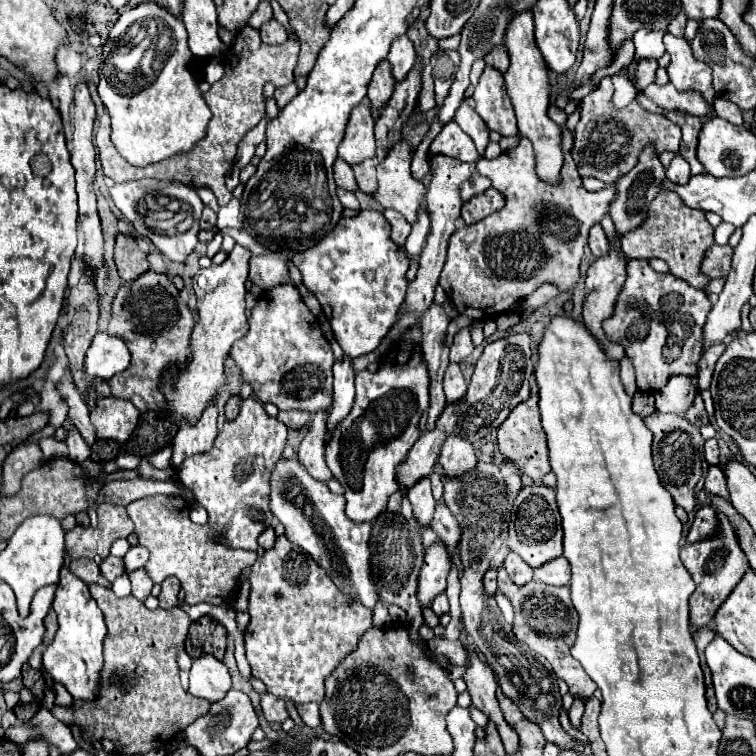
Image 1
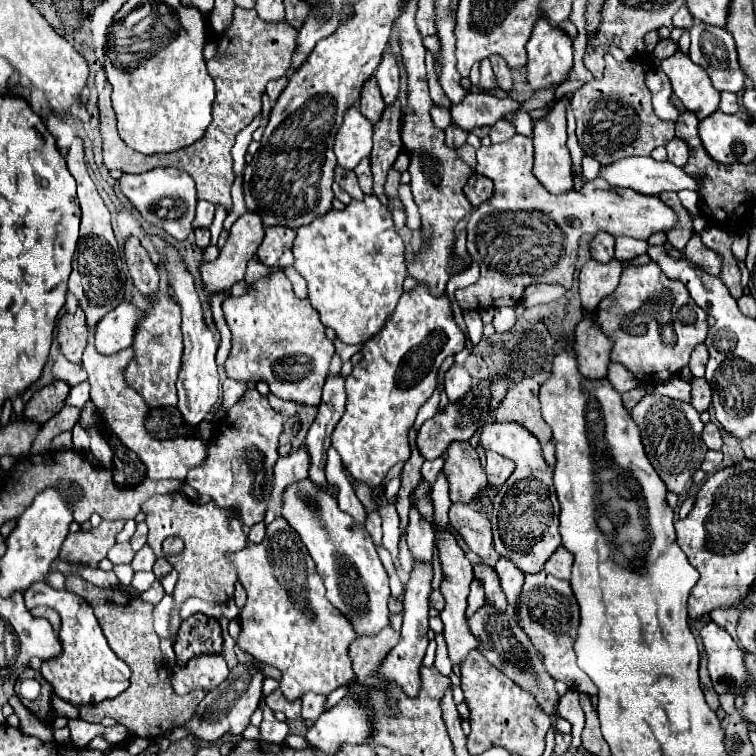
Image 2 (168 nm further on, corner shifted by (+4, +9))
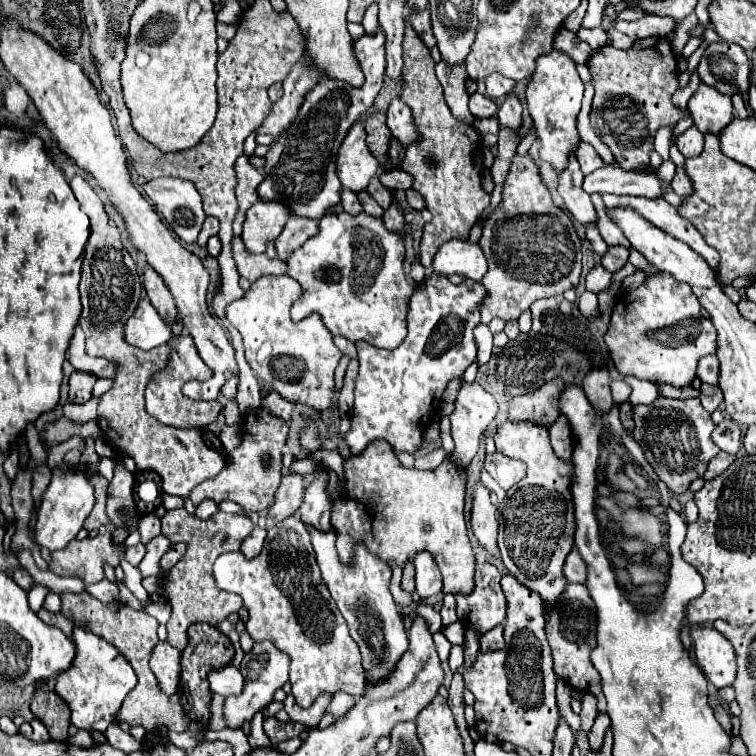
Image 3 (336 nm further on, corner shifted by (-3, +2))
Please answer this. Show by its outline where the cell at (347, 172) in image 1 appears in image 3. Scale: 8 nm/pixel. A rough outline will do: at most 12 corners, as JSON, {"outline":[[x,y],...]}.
{"outline":[[365,190],[357,192],[363,210],[381,216],[383,208]]}

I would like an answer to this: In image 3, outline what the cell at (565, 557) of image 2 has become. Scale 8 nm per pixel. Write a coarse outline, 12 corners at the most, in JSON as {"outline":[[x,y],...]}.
{"outline":[[573,548],[565,560],[567,582],[583,584],[585,562]]}

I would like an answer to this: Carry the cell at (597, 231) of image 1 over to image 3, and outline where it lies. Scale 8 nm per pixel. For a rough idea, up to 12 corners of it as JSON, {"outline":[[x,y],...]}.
{"outline":[[609,246],[601,264],[617,272],[629,258],[623,246]]}

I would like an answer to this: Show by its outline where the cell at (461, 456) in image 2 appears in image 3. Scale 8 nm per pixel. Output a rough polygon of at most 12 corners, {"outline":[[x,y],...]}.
{"outline":[[473,488],[471,528],[495,558],[497,508],[489,490]]}

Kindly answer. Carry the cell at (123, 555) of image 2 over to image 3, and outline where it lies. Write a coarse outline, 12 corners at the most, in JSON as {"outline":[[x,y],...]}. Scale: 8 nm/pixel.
{"outline":[[141,542],[125,550],[125,560],[131,566],[139,566],[145,556]]}

